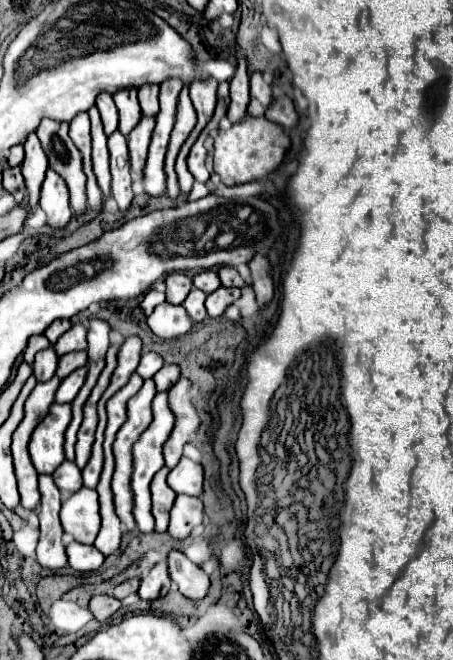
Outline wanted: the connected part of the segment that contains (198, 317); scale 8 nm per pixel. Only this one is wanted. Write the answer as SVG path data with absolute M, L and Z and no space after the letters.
M193 288L193 290L189 292L189 296L185 298L185 302L183 302L183 308L187 310L187 314L189 314L195 322L201 322L201 320L207 316L207 310L205 310L205 298L207 298L205 292Z

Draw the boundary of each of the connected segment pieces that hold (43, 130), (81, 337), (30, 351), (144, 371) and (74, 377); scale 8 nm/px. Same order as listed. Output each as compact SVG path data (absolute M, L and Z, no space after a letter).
M41 120L37 136L49 158L49 168L55 170L67 184L71 194L71 208L75 214L85 214L87 196L85 196L85 174L81 168L81 152L69 138L69 124L59 124L55 120Z
M75 324L69 332L65 332L59 342L53 346L57 356L63 356L63 354L69 354L69 352L75 352L75 350L85 350L87 348L87 328L81 326L81 324Z
M33 336L33 338L29 338L29 344L27 344L25 352L23 352L25 362L31 364L31 362L33 362L33 356L35 356L39 350L45 350L45 348L49 348L49 346L51 346L51 344L47 342L45 336Z
M147 352L141 356L141 362L137 366L137 374L141 378L153 378L161 366L163 366L163 358L157 352Z
M77 368L75 372L71 372L65 380L61 380L61 386L57 390L57 398L55 402L65 404L65 402L73 402L73 398L77 396L77 392L81 390L81 386L85 384L85 376L87 376L87 368Z

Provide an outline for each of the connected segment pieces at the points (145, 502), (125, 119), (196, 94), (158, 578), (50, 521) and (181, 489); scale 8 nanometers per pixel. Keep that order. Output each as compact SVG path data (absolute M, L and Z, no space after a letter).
M159 392L153 400L153 422L151 426L145 430L145 434L141 434L141 438L135 442L133 446L133 480L131 480L131 488L135 492L135 520L137 520L137 528L139 532L153 532L155 528L155 520L151 514L151 492L149 492L149 482L151 478L157 474L157 470L161 470L165 466L163 460L163 444L169 438L169 430L173 430L173 412L169 410L169 400L167 400L167 392Z
M133 88L121 90L119 94L113 94L113 98L119 108L119 132L123 136L127 136L143 116L141 108L139 108L139 100L137 100L137 90L133 90Z
M207 78L207 80L201 80L201 82L193 82L189 86L189 92L191 92L193 106L197 110L197 116L199 116L197 126L191 132L191 138L197 138L197 134L207 126L209 118L213 116L213 110L215 110L215 104L217 104L217 80Z
M159 562L151 568L149 574L141 578L139 596L143 600L155 600L155 598L165 596L169 592L169 586L171 586L171 578L167 572L167 562Z
M49 474L39 476L39 490L41 490L41 538L37 546L37 560L43 568L59 570L67 564L65 546L61 542L61 522L59 522L59 508L61 508L61 494Z
M183 456L181 462L169 472L167 484L177 494L201 496L203 494L203 466Z

